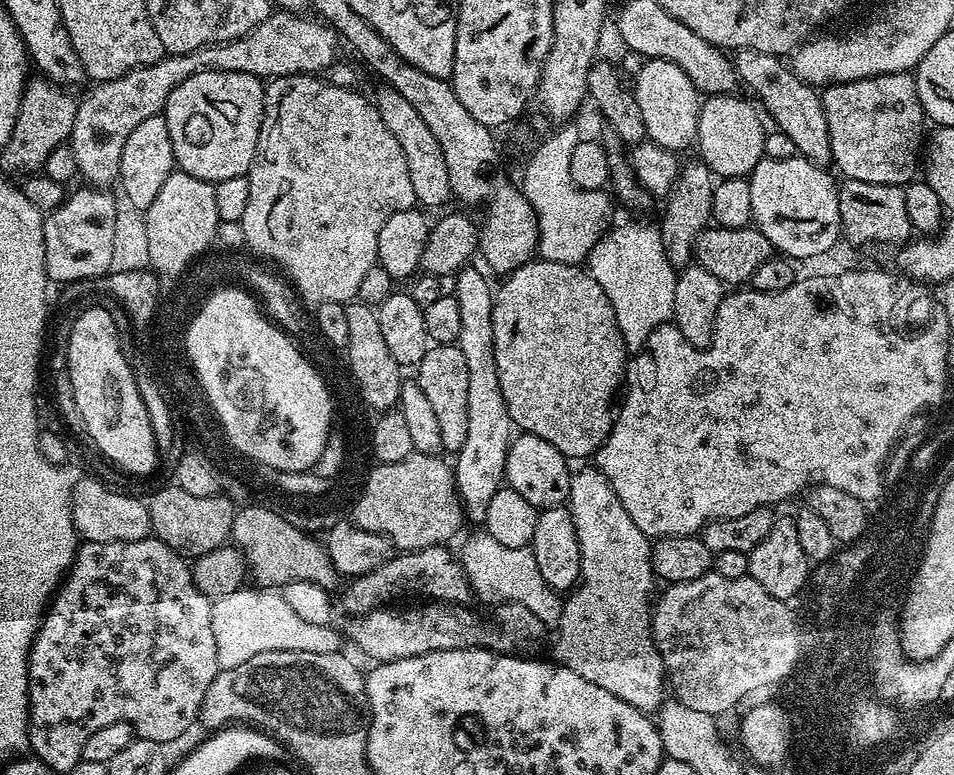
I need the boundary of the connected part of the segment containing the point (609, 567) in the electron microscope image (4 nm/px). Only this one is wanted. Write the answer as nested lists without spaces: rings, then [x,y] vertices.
[[[588,466],[581,472],[572,472],[566,507],[574,518],[574,530],[580,543],[582,579],[578,590],[563,601],[560,609],[560,633],[556,636],[555,659],[563,668],[574,670],[574,674],[586,678],[586,682],[594,682],[594,686],[610,690],[617,701],[630,702],[630,706],[634,706],[639,712],[655,713],[666,699],[666,677],[663,660],[652,636],[654,573],[650,537],[642,534],[638,526],[634,526],[634,518],[626,514],[626,506],[622,506],[618,494],[614,494],[606,478],[595,466]]]

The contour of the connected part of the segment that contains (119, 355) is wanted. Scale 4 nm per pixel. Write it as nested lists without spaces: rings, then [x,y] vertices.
[[[88,308],[72,324],[68,332],[68,372],[66,378],[72,384],[72,397],[78,406],[78,414],[84,423],[86,436],[96,443],[96,448],[108,460],[120,468],[144,476],[156,468],[158,453],[155,446],[154,430],[150,414],[144,405],[142,394],[136,385],[135,374],[129,364],[125,345],[120,345],[120,332],[116,320],[104,308]]]

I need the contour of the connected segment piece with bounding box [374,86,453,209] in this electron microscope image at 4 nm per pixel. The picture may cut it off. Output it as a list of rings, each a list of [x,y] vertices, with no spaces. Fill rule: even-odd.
[[[380,86],[374,95],[374,103],[382,122],[386,122],[386,130],[398,138],[398,146],[402,146],[402,154],[406,154],[406,166],[410,170],[410,182],[414,185],[417,201],[425,209],[440,208],[447,200],[451,201],[453,194],[450,170],[446,170],[446,157],[442,154],[442,146],[438,146],[438,138],[434,138],[426,122],[422,122],[418,110],[414,110],[414,106],[410,106],[410,102],[406,102],[398,90],[387,86]]]

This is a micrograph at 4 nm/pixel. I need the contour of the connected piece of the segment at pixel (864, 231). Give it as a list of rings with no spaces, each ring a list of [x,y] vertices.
[[[844,180],[839,185],[839,190],[840,226],[845,241],[849,240],[852,244],[896,244],[895,246],[909,243],[914,229],[910,214],[906,214],[906,198],[901,185]]]

